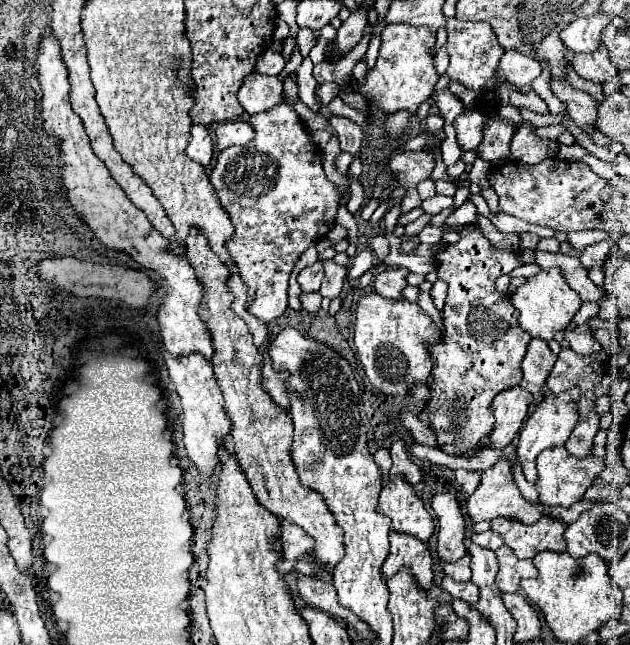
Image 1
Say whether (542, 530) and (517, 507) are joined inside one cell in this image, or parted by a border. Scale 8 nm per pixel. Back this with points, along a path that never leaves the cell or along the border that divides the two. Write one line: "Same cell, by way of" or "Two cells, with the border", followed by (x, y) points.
Two cells, with the border (490, 522), (496, 518), (507, 518), (522, 524), (532, 525), (536, 524), (544, 516), (558, 519)

